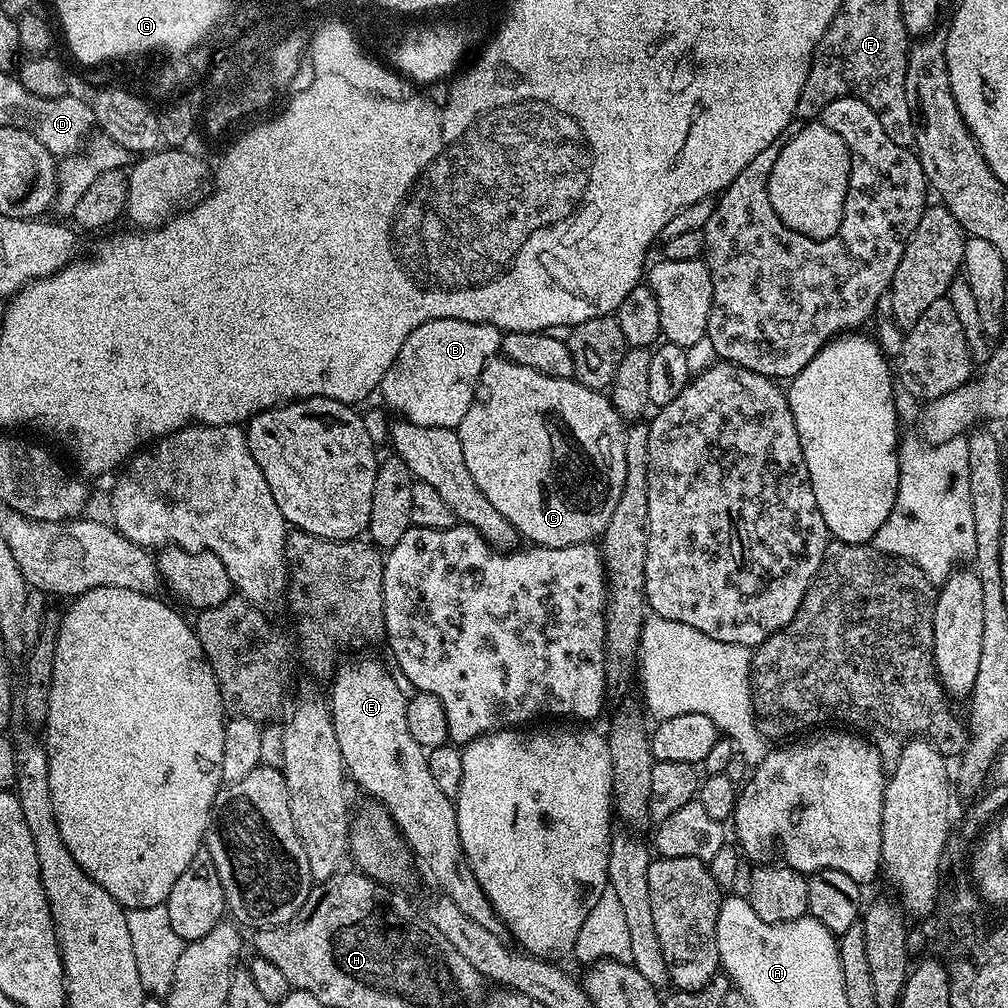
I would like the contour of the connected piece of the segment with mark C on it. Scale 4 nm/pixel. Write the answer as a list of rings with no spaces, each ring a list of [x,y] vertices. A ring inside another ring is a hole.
[[[493,358],[486,362],[482,374],[476,383],[476,393],[470,402],[470,410],[466,410],[466,418],[458,426],[462,442],[462,458],[466,458],[466,470],[470,470],[470,478],[474,478],[474,486],[486,494],[486,502],[515,526],[517,533],[524,536],[533,545],[542,548],[565,548],[571,544],[586,544],[595,541],[603,533],[606,522],[610,522],[610,514],[614,514],[614,506],[618,506],[618,498],[622,498],[622,486],[626,482],[626,446],[624,433],[626,424],[614,410],[612,401],[603,391],[582,386],[575,378],[563,380],[557,376],[547,376],[538,370],[530,370],[530,366],[522,366],[513,360]]]

